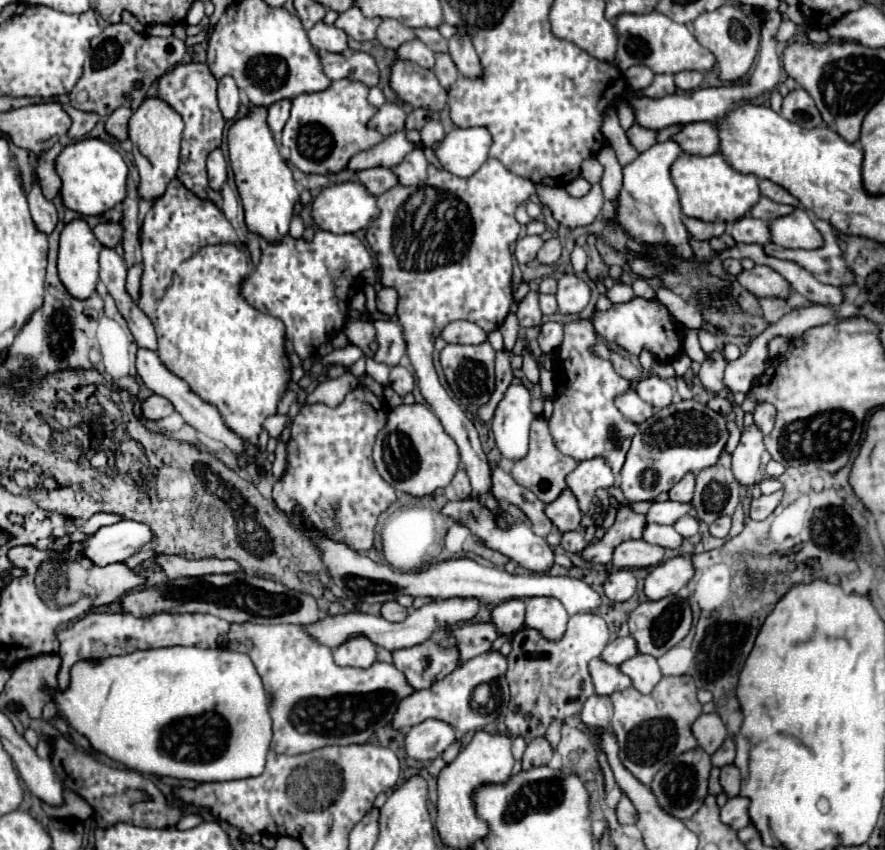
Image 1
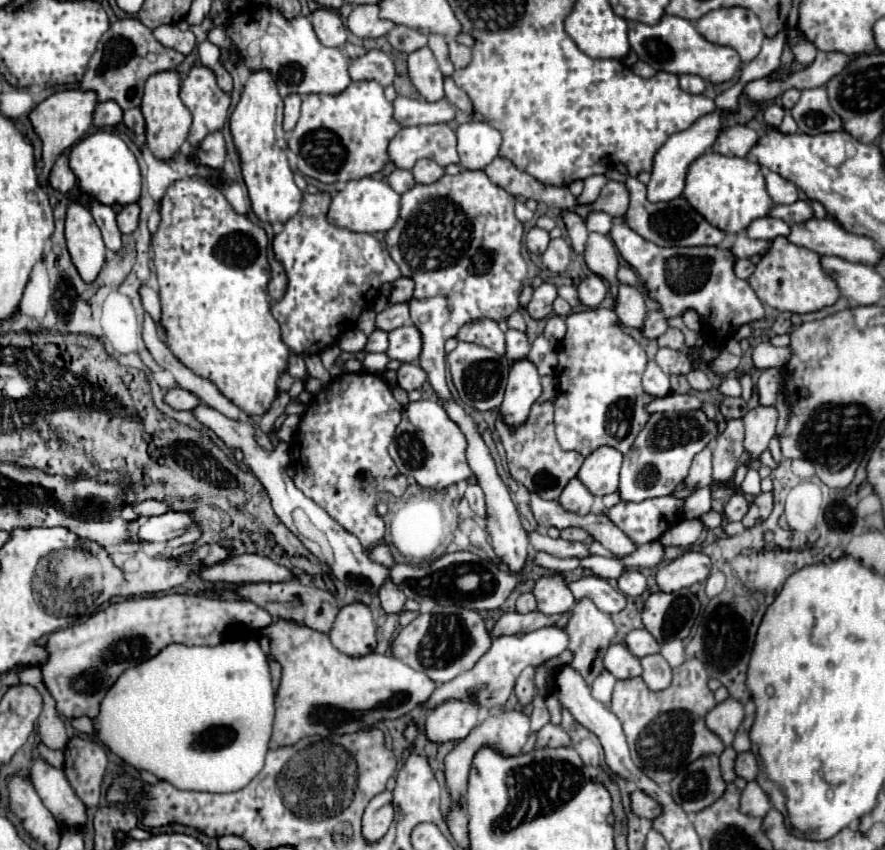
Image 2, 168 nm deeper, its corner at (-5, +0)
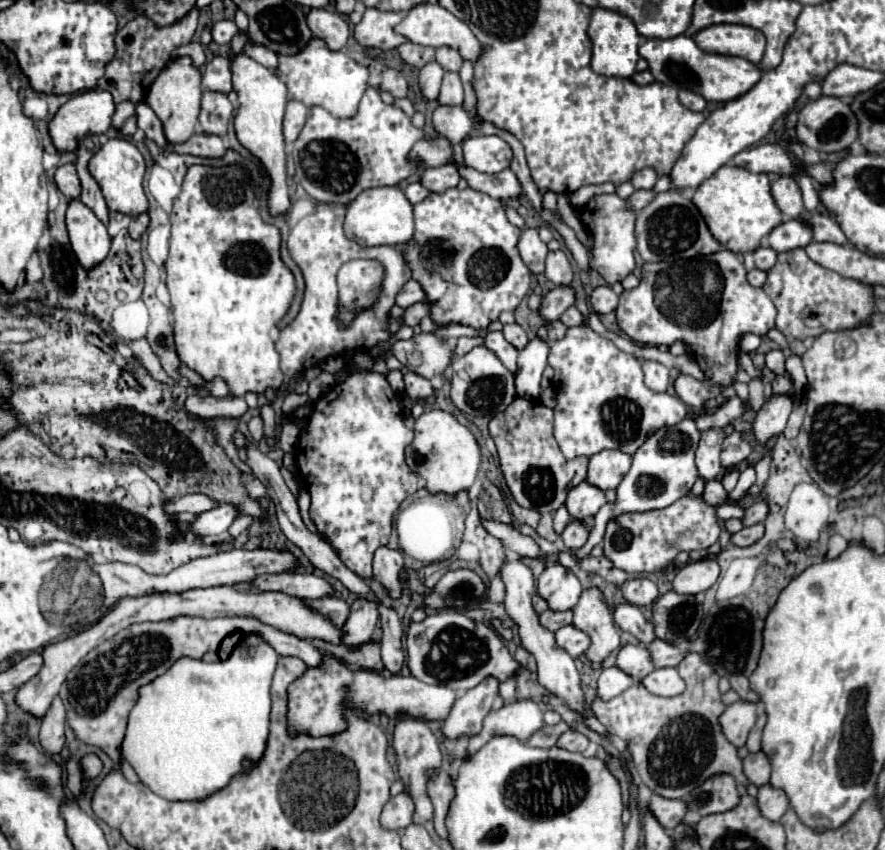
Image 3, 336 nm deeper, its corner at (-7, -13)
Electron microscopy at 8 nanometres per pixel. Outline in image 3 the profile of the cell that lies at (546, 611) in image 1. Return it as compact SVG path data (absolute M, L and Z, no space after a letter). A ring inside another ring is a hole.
M555 562L541 572L537 580L537 590L549 602L551 610L569 610L577 604L583 586L569 568Z

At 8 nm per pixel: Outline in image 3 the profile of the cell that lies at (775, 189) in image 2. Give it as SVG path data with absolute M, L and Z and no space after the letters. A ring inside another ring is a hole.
M781 176L777 182L773 182L771 186L773 198L779 206L779 210L789 216L789 218L799 218L801 212L805 210L803 206L803 196L801 196L801 188L795 182L795 178L791 176Z

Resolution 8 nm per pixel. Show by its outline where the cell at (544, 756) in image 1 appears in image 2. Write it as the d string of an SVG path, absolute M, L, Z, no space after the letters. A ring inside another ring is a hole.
M547 723L543 729L537 731L537 741L535 741L535 749L555 749L555 747L569 747L571 741L567 737L567 733L557 727Z

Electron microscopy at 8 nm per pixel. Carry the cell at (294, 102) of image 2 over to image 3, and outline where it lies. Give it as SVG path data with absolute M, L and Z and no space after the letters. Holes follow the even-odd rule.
M297 100L287 102L285 120L283 120L283 136L285 136L287 144L293 144L297 140L299 132L305 126L307 114L309 114L309 108L303 102L297 102Z

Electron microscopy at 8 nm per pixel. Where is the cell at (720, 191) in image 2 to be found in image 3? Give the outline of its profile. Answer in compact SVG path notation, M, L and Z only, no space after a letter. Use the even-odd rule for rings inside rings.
M721 166L711 178L707 178L707 182L699 184L693 204L699 208L711 234L721 246L735 254L753 252L759 248L761 240L783 222L783 214L771 196L767 174L753 174L741 166Z

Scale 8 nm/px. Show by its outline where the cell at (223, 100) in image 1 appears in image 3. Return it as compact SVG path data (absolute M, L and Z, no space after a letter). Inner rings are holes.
M215 56L205 64L203 70L203 88L215 92L231 92L231 64L225 56Z

